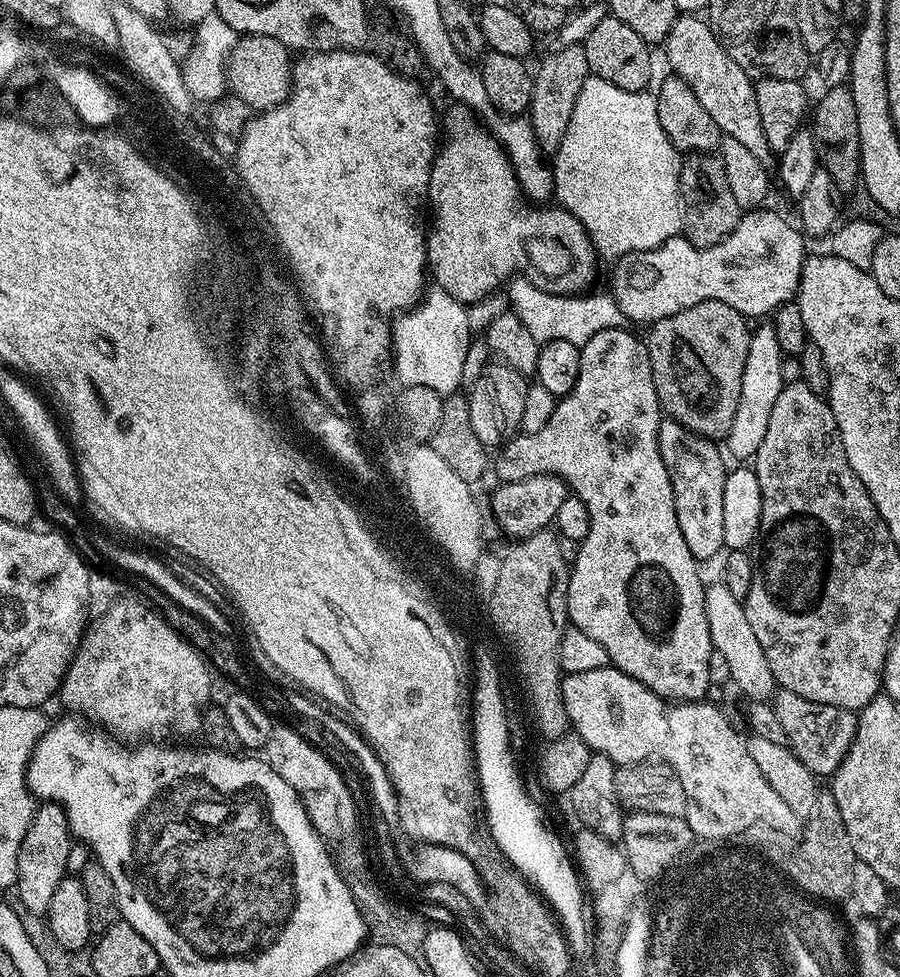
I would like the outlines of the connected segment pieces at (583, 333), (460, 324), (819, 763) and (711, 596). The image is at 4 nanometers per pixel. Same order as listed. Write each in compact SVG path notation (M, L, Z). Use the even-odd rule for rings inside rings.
M513 278L507 281L508 300L511 311L526 326L530 334L542 345L546 342L561 340L562 342L574 342L582 345L590 342L594 334L598 334L607 328L618 328L625 323L622 310L616 305L616 300L611 294L604 296L588 296L589 294L577 294L574 296L559 296L540 288L531 279L520 280Z
M429 291L415 307L397 315L392 329L392 351L396 376L404 386L430 386L441 398L447 398L462 385L462 368L474 333L468 321L468 308L450 294Z
M780 688L775 693L771 706L786 730L789 739L787 747L800 759L802 766L806 766L817 778L831 777L850 750L852 739L856 737L857 713L838 706L810 702L785 688Z
M723 582L709 583L704 589L704 613L710 626L712 647L718 654L723 654L726 663L730 665L731 683L737 684L748 695L746 697L749 701L771 697L778 685L766 662L766 654L762 654L762 646L758 646L758 638L754 638L754 629L746 619L746 610L741 600L734 598L734 594L730 594Z

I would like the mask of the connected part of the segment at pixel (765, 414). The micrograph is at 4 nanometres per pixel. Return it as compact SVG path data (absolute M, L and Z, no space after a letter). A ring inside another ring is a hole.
M771 323L761 324L764 325L757 332L755 329L748 338L746 370L742 374L742 394L738 398L738 410L726 437L729 452L727 455L732 455L736 462L751 461L758 446L762 446L762 437L766 435L766 426L770 423L770 410L774 410L774 402L786 383L786 377L783 376L786 360L778 346L778 338Z

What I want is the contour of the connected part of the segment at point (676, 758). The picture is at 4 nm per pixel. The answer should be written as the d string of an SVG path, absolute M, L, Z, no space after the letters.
M611 666L586 670L583 674L567 674L561 679L560 690L571 731L580 736L593 753L610 758L617 766L659 760L676 771L676 777L682 782L682 790L686 790L692 807L686 819L692 827L693 837L701 840L736 838L740 830L745 830L753 821L762 819L779 829L797 829L792 810L785 808L786 802L778 798L774 786L770 786L762 770L758 770L754 758L750 758L745 737L740 737L735 726L709 702L663 700L661 696L654 694L654 690L630 678L630 674Z

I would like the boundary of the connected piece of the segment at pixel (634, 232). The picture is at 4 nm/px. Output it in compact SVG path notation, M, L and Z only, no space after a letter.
M589 74L578 90L578 102L574 102L574 110L570 114L570 126L566 126L566 134L562 138L558 150L554 153L553 160L556 161L551 161L550 167L555 184L555 199L558 201L559 207L572 214L587 230L588 237L592 239L592 245L596 247L597 257L604 259L605 256L609 262L615 262L630 252L645 252L651 248L662 246L662 242L666 242L672 236L681 235L680 165L682 156L670 142L670 138L666 138L666 130L662 130L662 122L658 122L656 97L651 91L631 92L630 90L622 90L618 86L606 82L601 76Z

